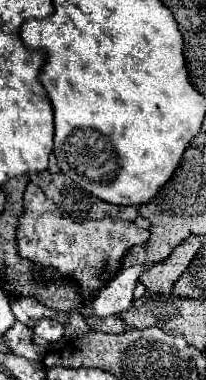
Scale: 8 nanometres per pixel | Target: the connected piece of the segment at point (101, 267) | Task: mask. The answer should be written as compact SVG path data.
M33 183L25 189L25 215L19 223L17 243L19 253L25 259L31 259L41 265L55 267L61 275L73 277L83 291L83 301L89 301L97 295L97 291L117 275L121 269L121 259L125 251L137 243L145 243L149 239L147 229L139 229L133 221L123 219L89 219L85 223L75 223L57 211L55 203L45 197L45 193Z

